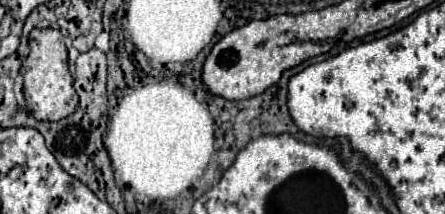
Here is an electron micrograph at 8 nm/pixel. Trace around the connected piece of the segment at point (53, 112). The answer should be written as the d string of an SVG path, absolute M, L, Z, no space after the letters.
M36 28L30 32L30 54L24 60L20 74L24 76L24 100L28 112L36 120L60 120L78 108L78 94L68 70L66 44L58 28Z

